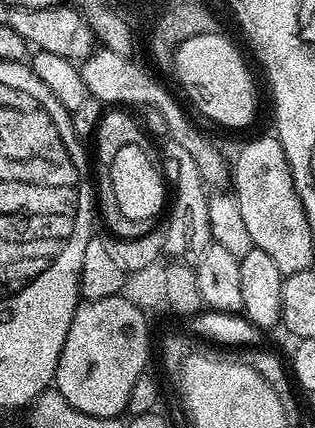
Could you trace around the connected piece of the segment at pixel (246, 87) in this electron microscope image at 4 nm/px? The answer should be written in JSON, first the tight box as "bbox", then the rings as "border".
{"bbox":[171,32,257,129],"border":[[[224,32],[204,33],[195,35],[187,39],[173,53],[171,68],[177,72],[177,81],[181,84],[181,89],[193,100],[193,109],[202,113],[208,119],[213,119],[215,123],[226,129],[241,129],[244,125],[249,125],[253,121],[253,116],[257,113],[257,93],[253,90],[253,77],[249,74],[249,69],[245,66],[245,61],[241,58],[241,53],[223,35]]]}

